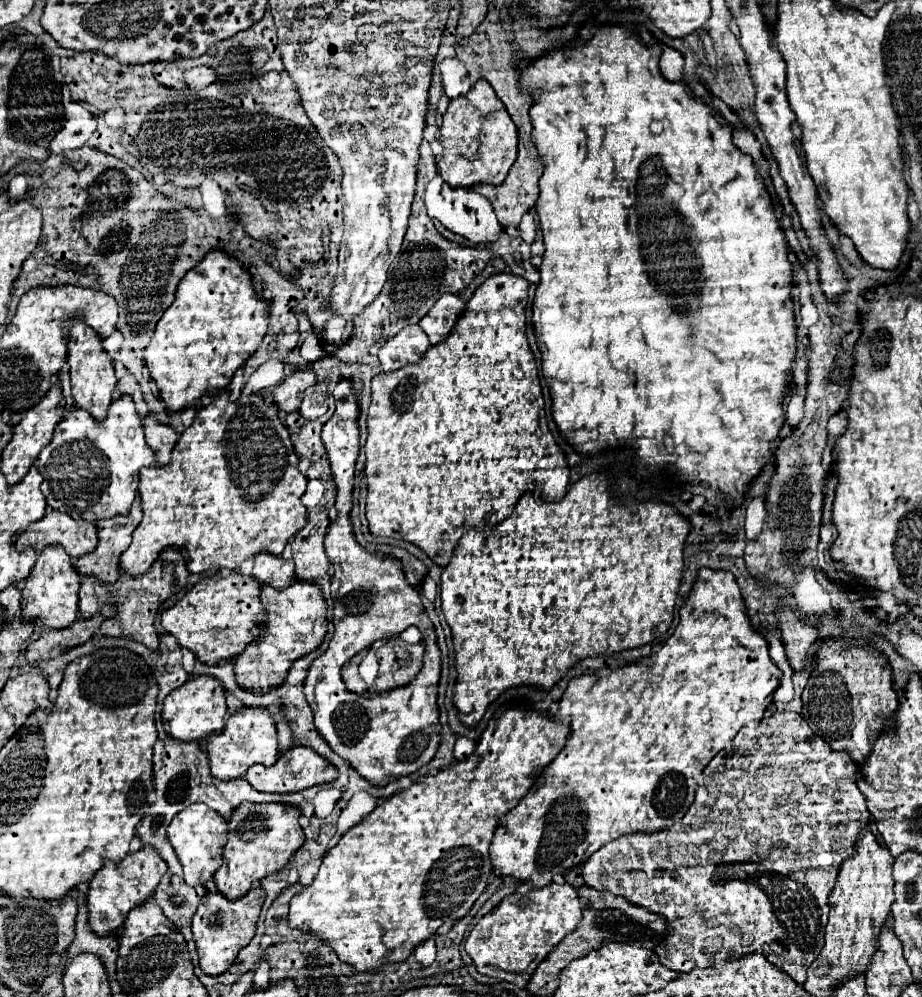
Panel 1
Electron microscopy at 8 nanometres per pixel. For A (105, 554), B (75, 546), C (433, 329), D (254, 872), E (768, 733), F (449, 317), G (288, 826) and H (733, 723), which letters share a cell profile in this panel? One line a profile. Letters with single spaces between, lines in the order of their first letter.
A
B
C F
D G
E
H

